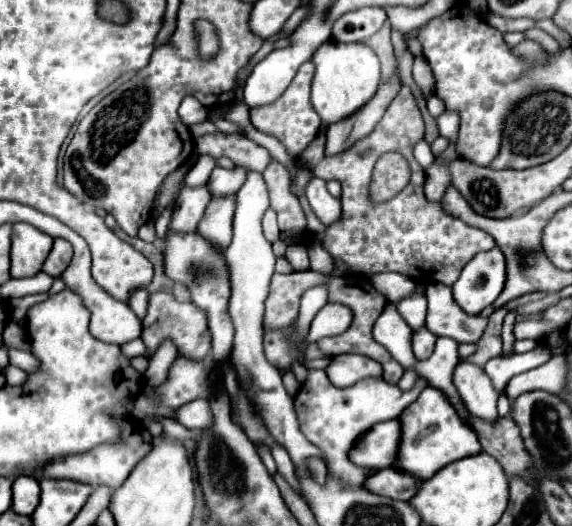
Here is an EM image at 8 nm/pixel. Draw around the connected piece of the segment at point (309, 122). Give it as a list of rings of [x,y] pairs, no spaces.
[[[312,62],[302,64],[300,70],[296,72],[292,84],[286,88],[286,92],[276,102],[250,110],[250,120],[254,122],[254,128],[264,134],[276,136],[288,148],[290,154],[300,154],[300,150],[304,150],[314,140],[314,136],[322,124],[320,116],[314,112],[314,108],[310,104],[312,76],[314,76],[314,64]]]

